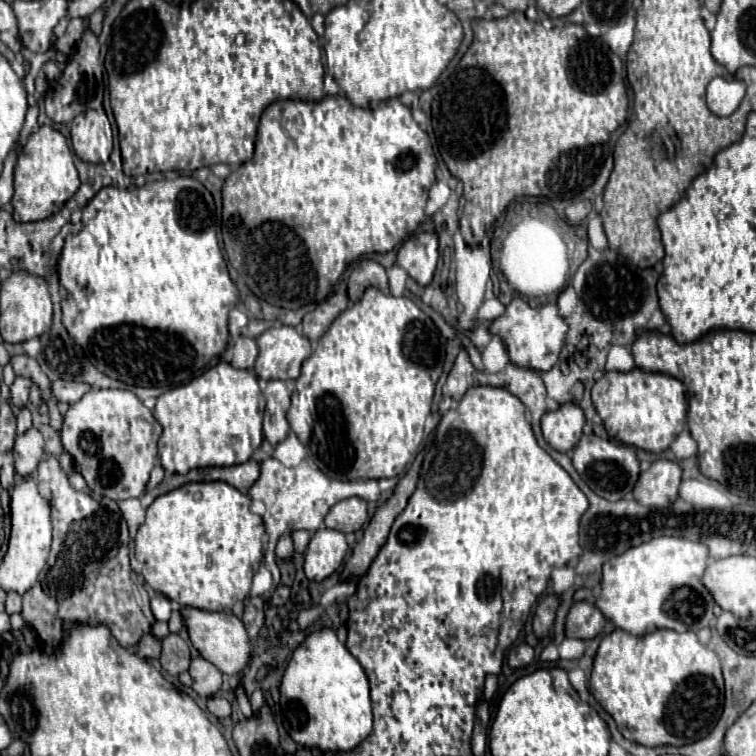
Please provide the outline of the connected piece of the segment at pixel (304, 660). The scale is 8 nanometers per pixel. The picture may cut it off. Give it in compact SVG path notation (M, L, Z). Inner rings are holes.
M335 631L311 633L293 653L281 681L283 727L293 741L321 751L351 751L365 741L373 729L369 681L363 667L353 659Z

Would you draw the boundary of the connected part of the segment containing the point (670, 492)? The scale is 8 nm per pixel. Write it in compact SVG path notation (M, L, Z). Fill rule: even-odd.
M653 461L647 471L641 471L633 495L641 505L647 507L669 507L677 499L681 483L681 467L673 461Z

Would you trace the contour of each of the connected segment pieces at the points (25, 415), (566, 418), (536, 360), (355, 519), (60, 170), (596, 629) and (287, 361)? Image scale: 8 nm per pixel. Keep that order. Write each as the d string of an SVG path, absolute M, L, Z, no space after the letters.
M23 407L23 409L17 413L17 433L21 435L21 433L25 433L29 427L31 427L31 413L29 413L29 409Z
M563 403L557 411L547 411L541 417L541 431L545 441L561 451L567 453L577 445L577 439L583 435L585 415L575 403Z
M517 297L505 307L505 313L491 323L489 331L491 335L501 337L511 363L515 363L517 367L529 367L535 371L549 371L557 363L557 357L565 345L567 323L563 317L557 315L555 305L543 305L533 309L523 299Z
M359 497L339 501L325 517L325 527L341 533L355 533L367 521L367 503Z
M39 127L29 135L17 165L15 165L15 195L13 203L13 219L17 223L41 221L49 215L57 213L79 189L79 175L73 165L73 155L69 151L67 139L55 131L53 127Z
M581 601L571 607L565 621L565 633L567 637L575 637L575 639L593 639L601 633L605 623L607 619L595 603Z
M289 325L269 327L257 337L259 355L255 373L259 379L297 379L301 363L311 355L311 343Z

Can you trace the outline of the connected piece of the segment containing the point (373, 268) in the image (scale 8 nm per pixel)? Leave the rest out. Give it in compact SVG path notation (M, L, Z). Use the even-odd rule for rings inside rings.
M361 259L359 265L355 265L355 269L349 275L347 287L349 287L349 299L353 303L357 303L361 299L361 295L367 287L377 287L385 295L389 293L385 269L377 261L371 261L371 259Z

